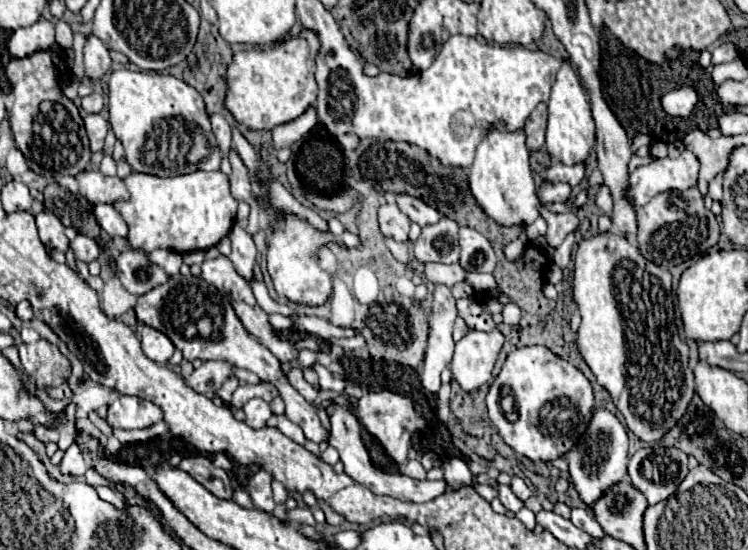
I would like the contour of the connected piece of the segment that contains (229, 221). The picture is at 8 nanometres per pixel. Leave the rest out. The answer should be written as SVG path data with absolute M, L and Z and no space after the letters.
M132 171L122 179L130 197L112 203L128 225L126 243L132 249L154 251L170 249L176 253L190 253L214 247L234 225L238 201L230 195L228 177L222 171L194 171L176 177L156 177Z

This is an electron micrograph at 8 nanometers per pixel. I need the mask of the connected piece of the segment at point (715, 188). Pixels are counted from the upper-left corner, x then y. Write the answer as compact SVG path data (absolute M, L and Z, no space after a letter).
M719 173L709 184L708 186L708 195L714 200L714 201L720 201L723 196L723 187L722 187L722 180L723 180L723 174Z

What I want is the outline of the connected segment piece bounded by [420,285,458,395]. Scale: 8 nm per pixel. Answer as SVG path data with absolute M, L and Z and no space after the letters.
M436 285L432 293L432 321L428 335L428 349L420 381L426 393L436 393L440 389L440 373L450 363L454 353L452 325L456 319L456 299L446 285Z

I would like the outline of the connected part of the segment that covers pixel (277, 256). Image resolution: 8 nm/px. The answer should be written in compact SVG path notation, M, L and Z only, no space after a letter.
M256 191L258 201L262 209L270 217L270 235L268 235L268 253L266 253L266 267L272 277L274 289L280 297L292 301L292 303L302 303L302 305L324 305L328 297L332 295L332 275L318 265L318 249L322 245L332 243L336 237L330 231L318 231L314 229L306 219L288 213L288 211L278 211L270 205L268 197L264 191Z

